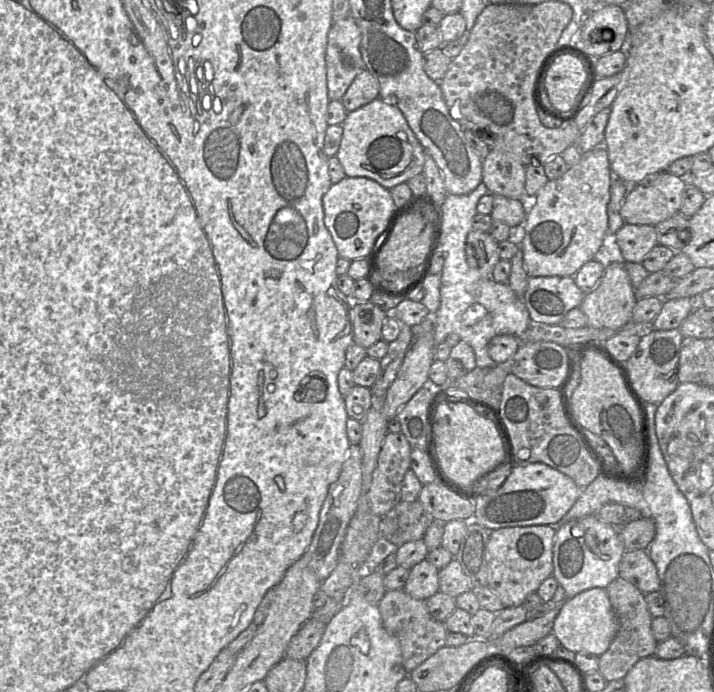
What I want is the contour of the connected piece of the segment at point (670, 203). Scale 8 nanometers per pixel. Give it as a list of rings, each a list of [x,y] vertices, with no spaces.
[[[669,172],[651,174],[630,189],[623,201],[620,214],[626,224],[656,226],[679,212],[683,192],[687,188],[685,178],[677,177]]]

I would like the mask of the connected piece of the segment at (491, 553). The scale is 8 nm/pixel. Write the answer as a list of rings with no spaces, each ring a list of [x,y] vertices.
[[[548,525],[505,527],[492,530],[488,538],[488,587],[499,597],[504,607],[522,605],[527,595],[536,592],[540,584],[553,574],[553,545],[556,529]]]

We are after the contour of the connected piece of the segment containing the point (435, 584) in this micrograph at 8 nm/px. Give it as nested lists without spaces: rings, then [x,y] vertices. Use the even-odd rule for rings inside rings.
[[[424,559],[410,569],[403,590],[411,597],[427,600],[439,591],[439,569]]]

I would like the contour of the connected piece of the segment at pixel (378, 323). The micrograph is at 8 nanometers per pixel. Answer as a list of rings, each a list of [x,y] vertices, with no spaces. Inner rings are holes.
[[[353,302],[354,343],[369,348],[382,340],[382,326],[387,313],[379,306],[367,302]]]

